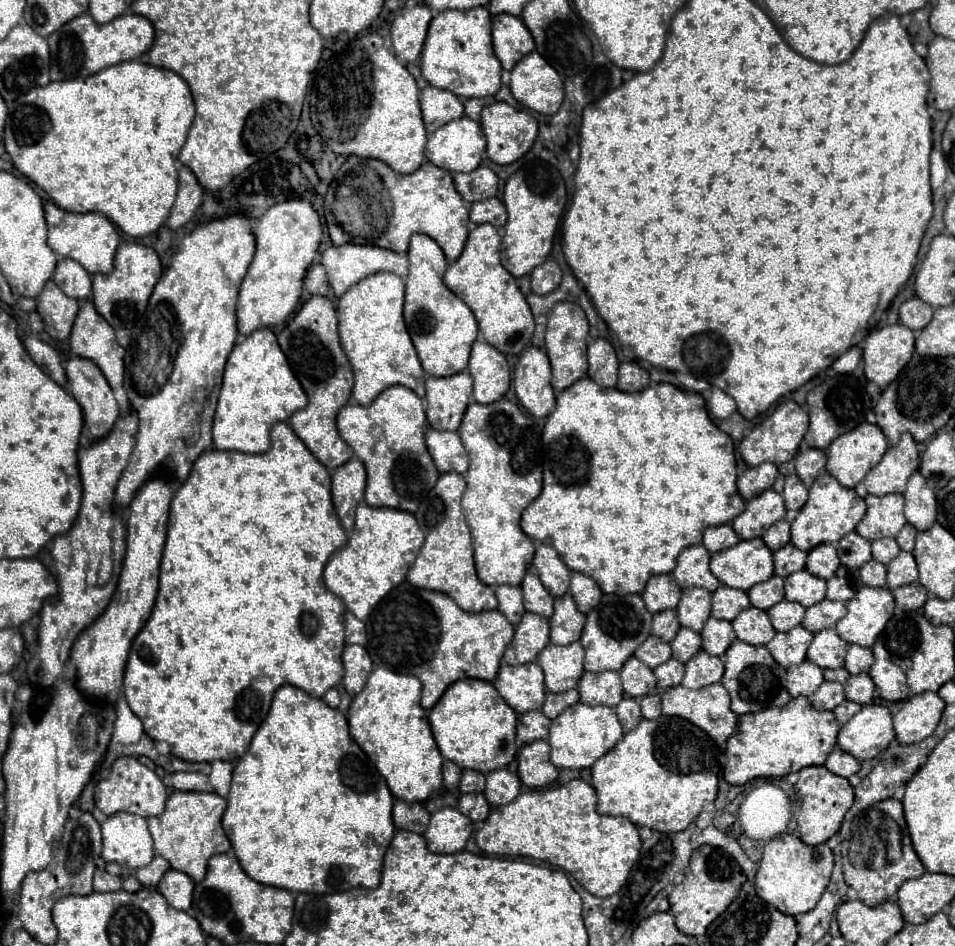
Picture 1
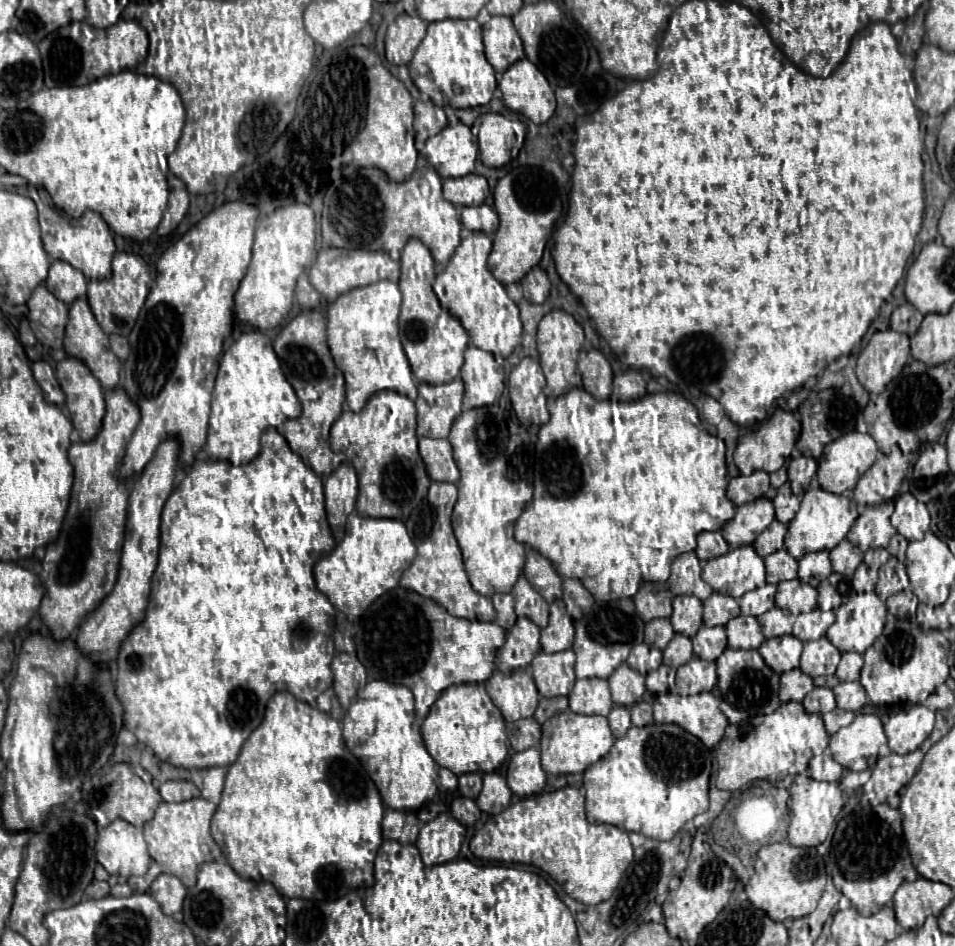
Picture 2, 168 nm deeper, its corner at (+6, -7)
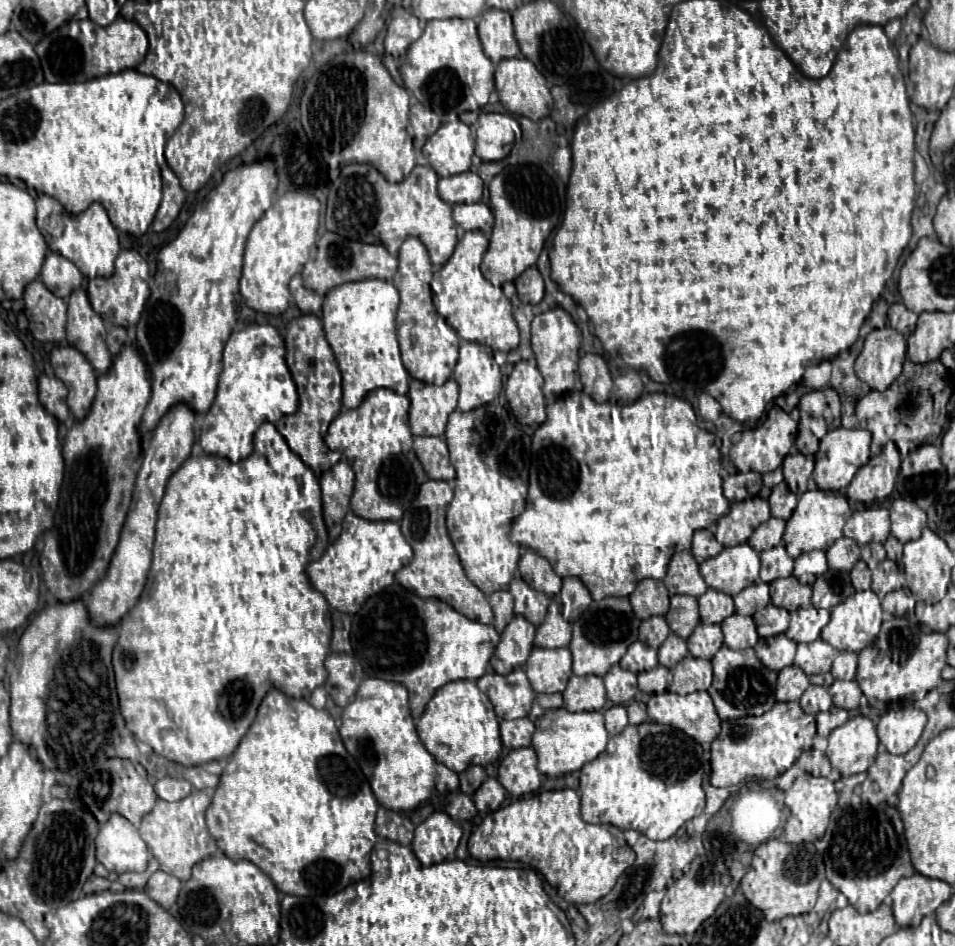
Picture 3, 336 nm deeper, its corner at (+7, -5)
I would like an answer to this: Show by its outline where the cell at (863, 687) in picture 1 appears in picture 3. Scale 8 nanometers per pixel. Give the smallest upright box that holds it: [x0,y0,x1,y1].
[828,681,862,711]

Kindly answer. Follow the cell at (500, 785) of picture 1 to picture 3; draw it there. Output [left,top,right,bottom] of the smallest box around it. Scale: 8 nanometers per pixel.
[472,777,506,813]

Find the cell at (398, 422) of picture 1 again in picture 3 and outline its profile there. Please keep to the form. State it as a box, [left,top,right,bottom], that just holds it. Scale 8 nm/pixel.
[324,389,428,521]

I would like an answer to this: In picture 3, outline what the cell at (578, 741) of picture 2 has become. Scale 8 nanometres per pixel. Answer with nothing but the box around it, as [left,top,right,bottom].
[532,707,608,777]

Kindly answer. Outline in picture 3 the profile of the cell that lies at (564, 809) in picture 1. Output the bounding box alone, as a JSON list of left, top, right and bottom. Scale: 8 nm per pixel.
[468,789,634,903]

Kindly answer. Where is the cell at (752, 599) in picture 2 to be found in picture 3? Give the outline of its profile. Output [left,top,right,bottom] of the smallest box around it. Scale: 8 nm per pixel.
[734,581,770,615]

